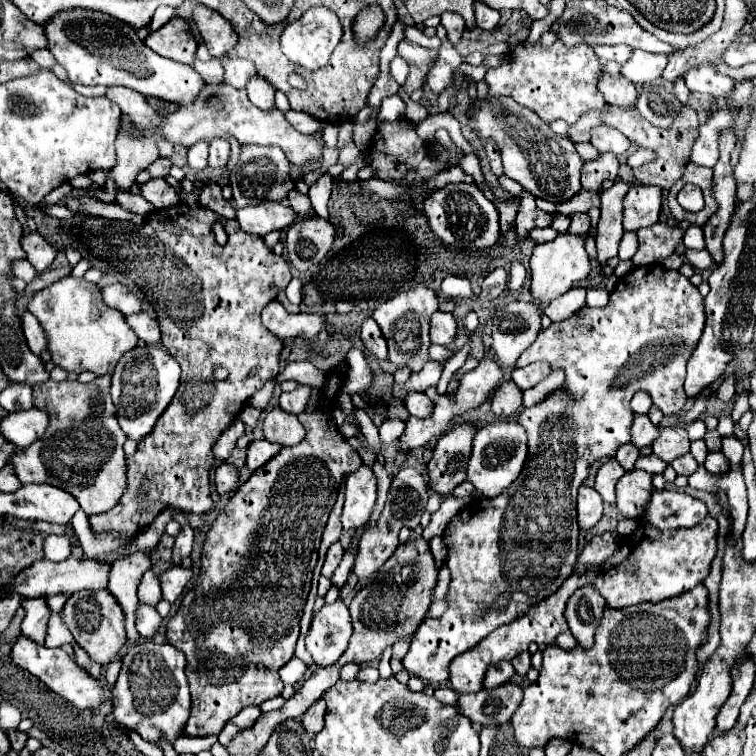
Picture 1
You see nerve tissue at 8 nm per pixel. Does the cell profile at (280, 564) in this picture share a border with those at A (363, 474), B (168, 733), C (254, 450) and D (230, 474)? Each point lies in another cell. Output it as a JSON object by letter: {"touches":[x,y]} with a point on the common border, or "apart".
{"A":{"touches":[352,472]},"B":{"touches":[187,680]},"C":{"touches":[269,460]},"D":{"touches":[232,491]}}

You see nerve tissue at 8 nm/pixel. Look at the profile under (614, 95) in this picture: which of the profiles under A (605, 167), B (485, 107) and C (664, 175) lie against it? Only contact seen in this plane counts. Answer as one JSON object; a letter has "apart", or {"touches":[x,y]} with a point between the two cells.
{"A":"apart","B":"apart","C":{"touches":[620,106]}}

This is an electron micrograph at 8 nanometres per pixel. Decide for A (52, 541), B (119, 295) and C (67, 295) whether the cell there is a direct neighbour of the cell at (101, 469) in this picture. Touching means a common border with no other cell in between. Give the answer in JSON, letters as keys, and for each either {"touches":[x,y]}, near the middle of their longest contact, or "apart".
{"A":"apart","B":"apart","C":{"touches":[103,375]}}

